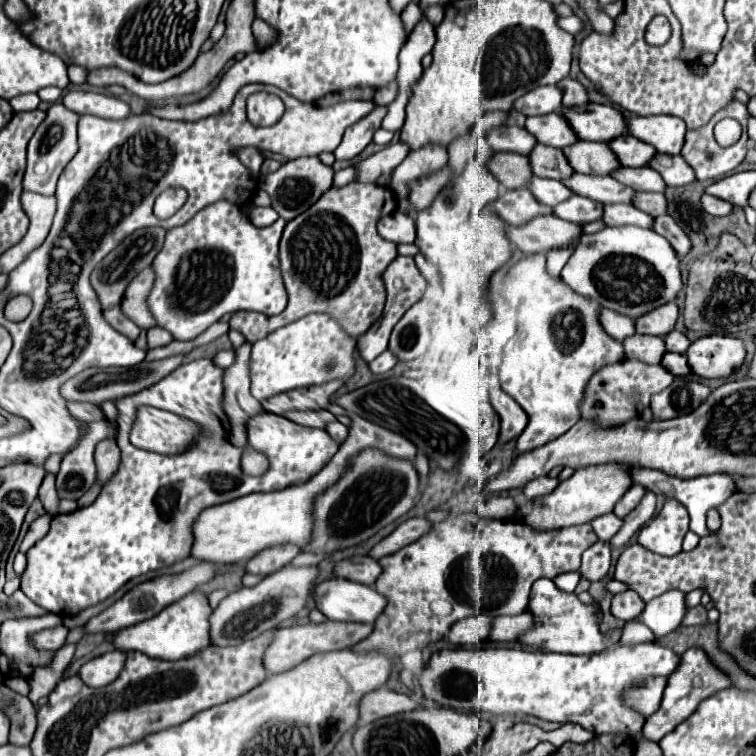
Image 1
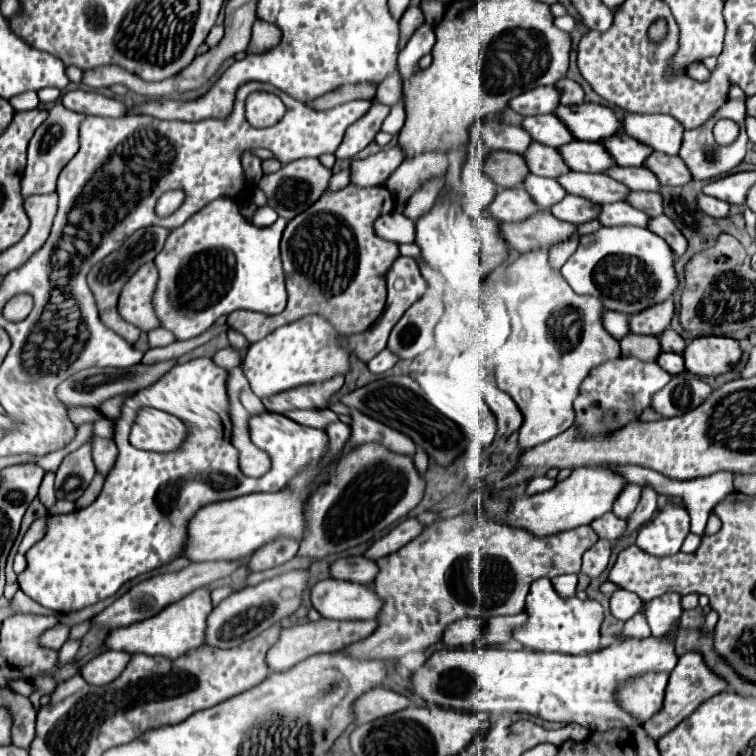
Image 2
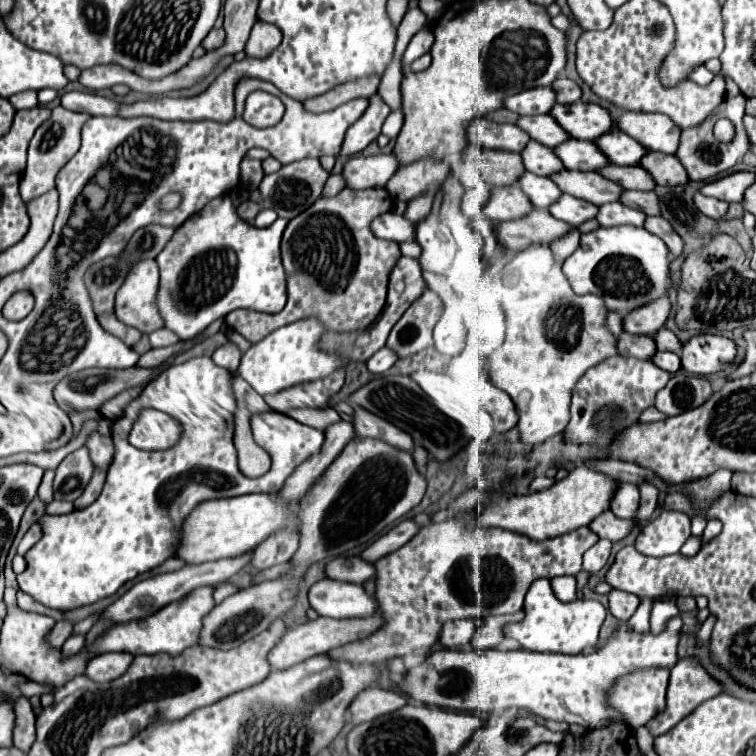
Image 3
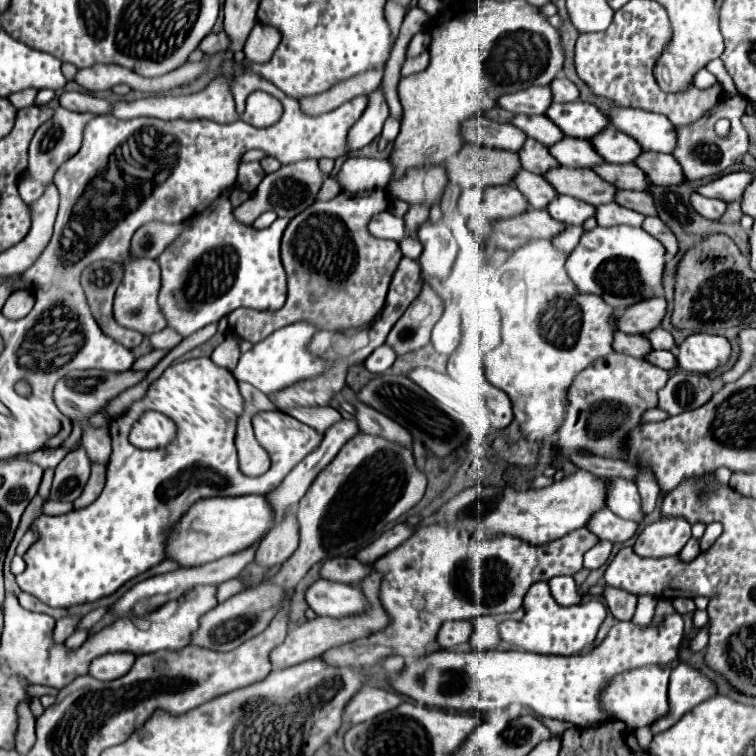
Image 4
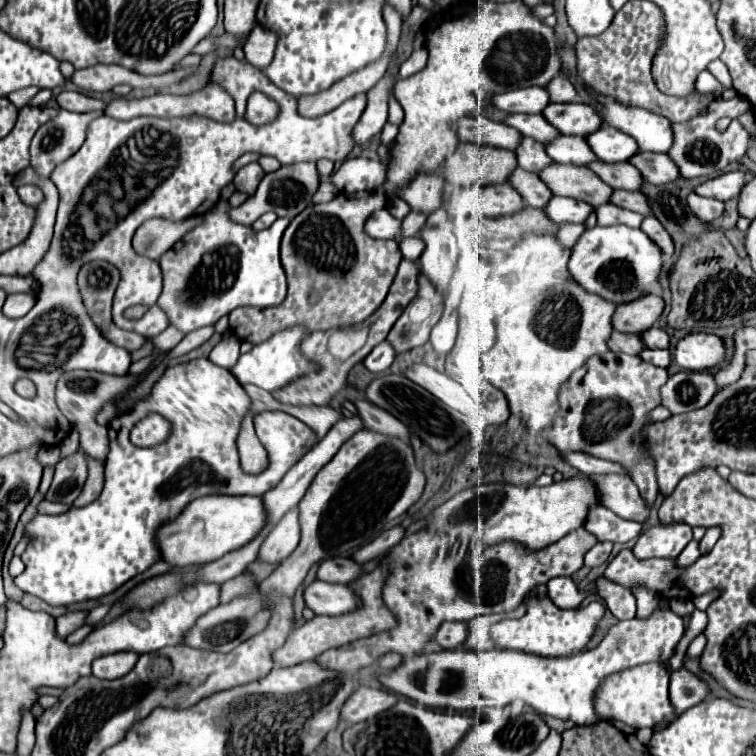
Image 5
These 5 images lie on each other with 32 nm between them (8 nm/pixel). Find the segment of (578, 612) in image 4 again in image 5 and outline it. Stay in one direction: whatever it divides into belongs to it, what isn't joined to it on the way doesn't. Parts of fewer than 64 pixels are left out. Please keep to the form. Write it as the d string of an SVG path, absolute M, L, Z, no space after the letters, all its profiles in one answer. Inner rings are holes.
M540 596L538 600L530 600L530 608L524 618L500 620L492 624L490 632L496 648L518 650L518 652L528 652L528 654L548 656L548 658L562 658L584 650L602 616L604 616L604 606L600 602L590 602L586 608L562 610L554 606L554 602L548 596Z

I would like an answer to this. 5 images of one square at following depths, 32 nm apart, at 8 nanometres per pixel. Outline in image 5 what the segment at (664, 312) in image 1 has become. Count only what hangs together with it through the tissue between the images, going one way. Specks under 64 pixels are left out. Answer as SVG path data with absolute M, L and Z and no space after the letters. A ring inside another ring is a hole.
M644 294L632 302L618 304L612 314L612 328L618 332L640 334L648 330L662 314L664 300L656 294Z

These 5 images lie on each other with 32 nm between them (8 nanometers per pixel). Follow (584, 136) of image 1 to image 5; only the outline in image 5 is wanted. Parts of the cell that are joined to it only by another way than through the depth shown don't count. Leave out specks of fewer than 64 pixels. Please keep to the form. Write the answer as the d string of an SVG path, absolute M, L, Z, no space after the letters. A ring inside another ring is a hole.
M548 104L542 114L562 134L588 136L602 124L600 116L596 116L596 110L588 104Z

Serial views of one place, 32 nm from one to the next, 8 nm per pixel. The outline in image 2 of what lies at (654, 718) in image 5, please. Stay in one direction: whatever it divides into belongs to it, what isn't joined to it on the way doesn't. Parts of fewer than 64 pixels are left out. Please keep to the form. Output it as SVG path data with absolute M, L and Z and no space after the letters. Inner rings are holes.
M646 672L642 676L628 678L628 682L620 684L616 692L616 702L638 724L644 724L662 708L666 684L666 672Z

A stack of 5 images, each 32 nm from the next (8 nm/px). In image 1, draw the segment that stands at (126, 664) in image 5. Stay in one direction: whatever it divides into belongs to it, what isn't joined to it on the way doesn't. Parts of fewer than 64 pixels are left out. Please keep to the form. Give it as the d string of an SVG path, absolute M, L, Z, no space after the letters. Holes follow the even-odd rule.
M112 650L112 652L106 652L106 654L98 656L98 658L88 660L80 668L78 674L92 688L108 686L120 674L120 670L124 668L124 662L126 662L126 652Z

